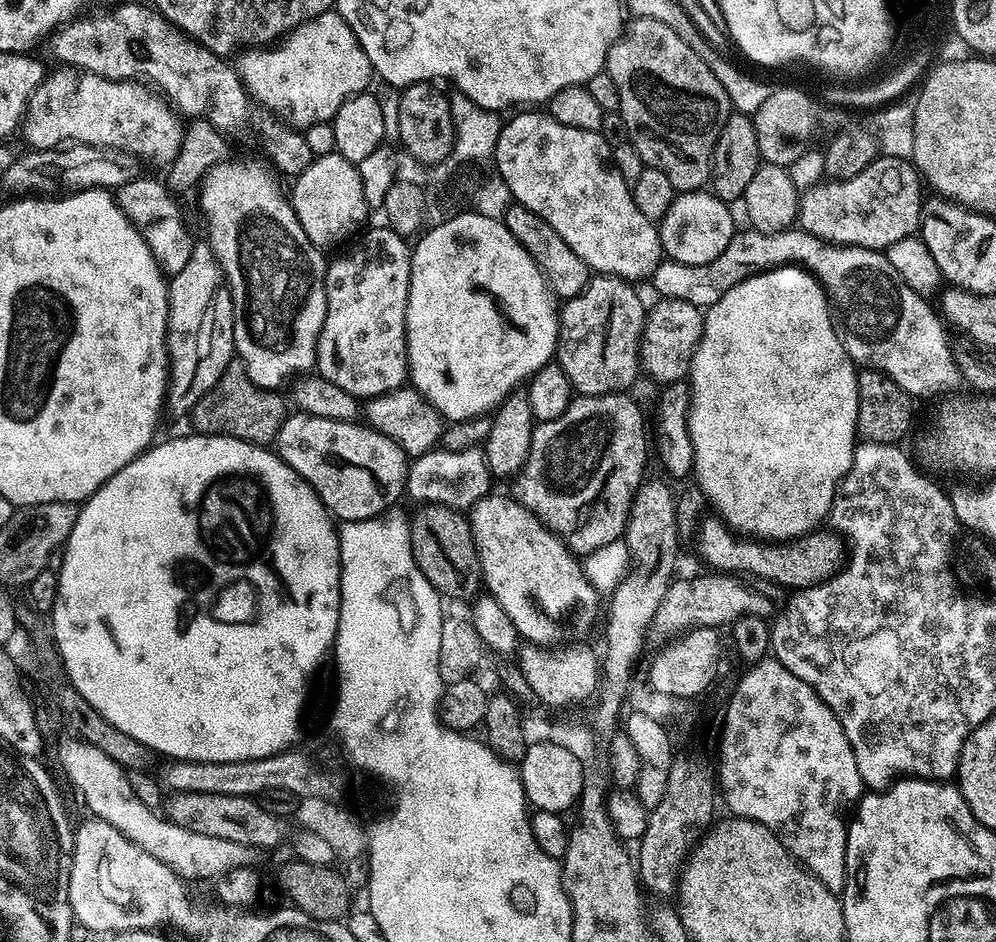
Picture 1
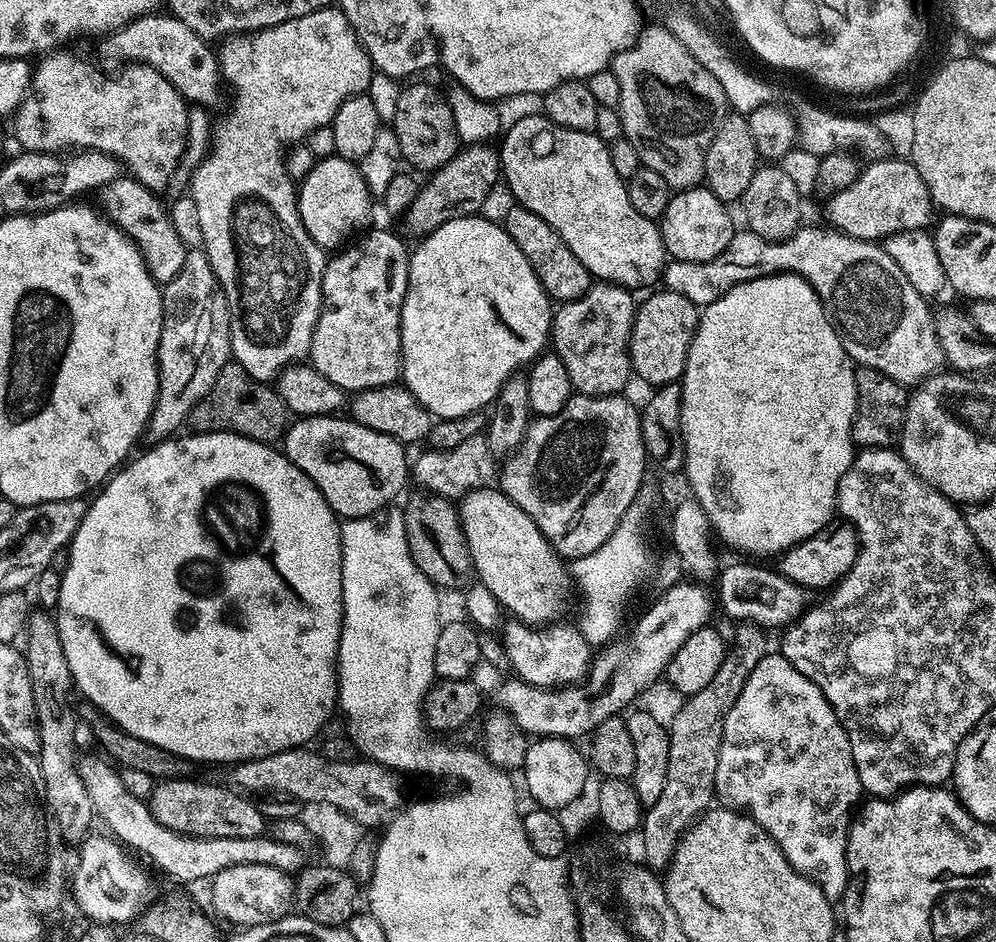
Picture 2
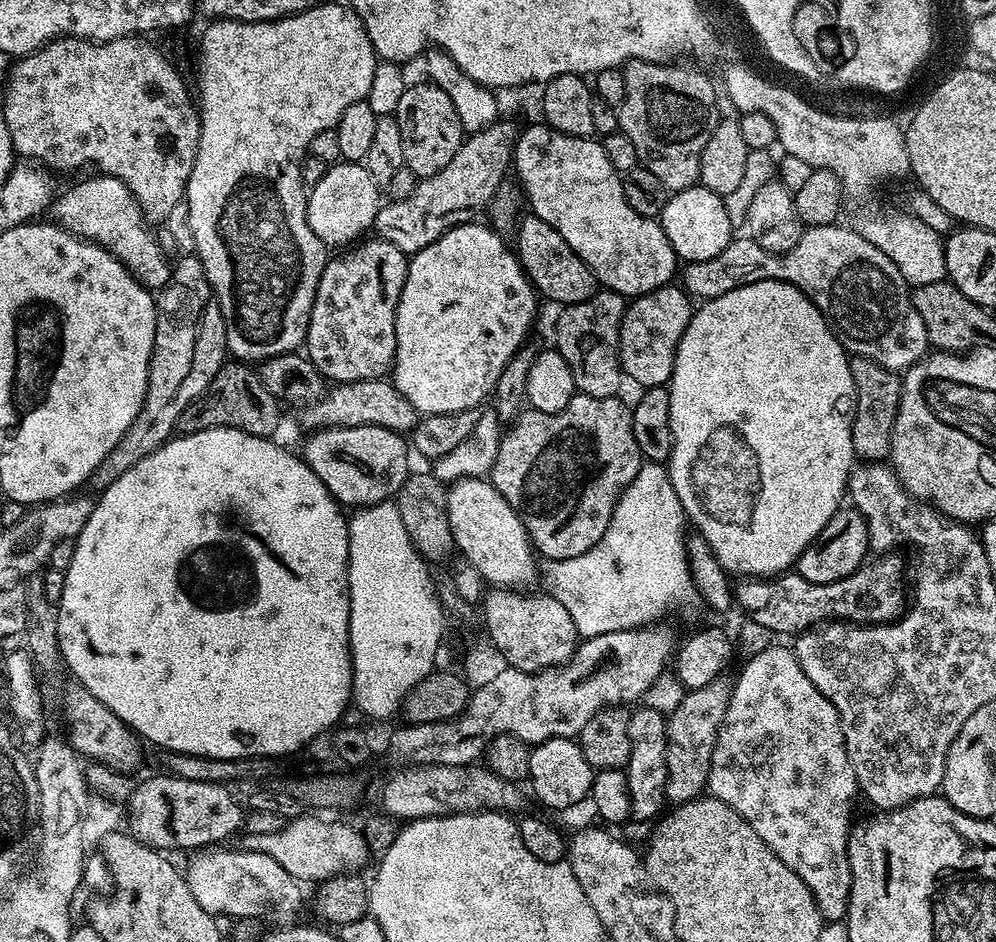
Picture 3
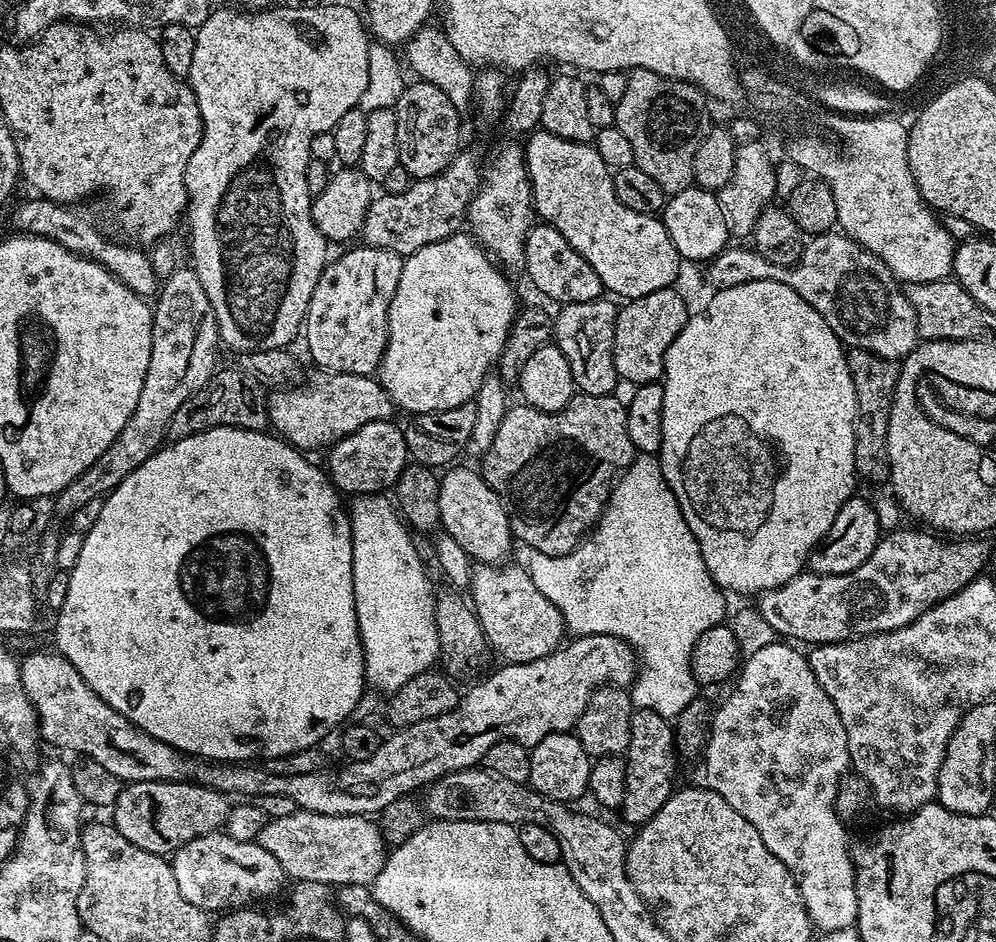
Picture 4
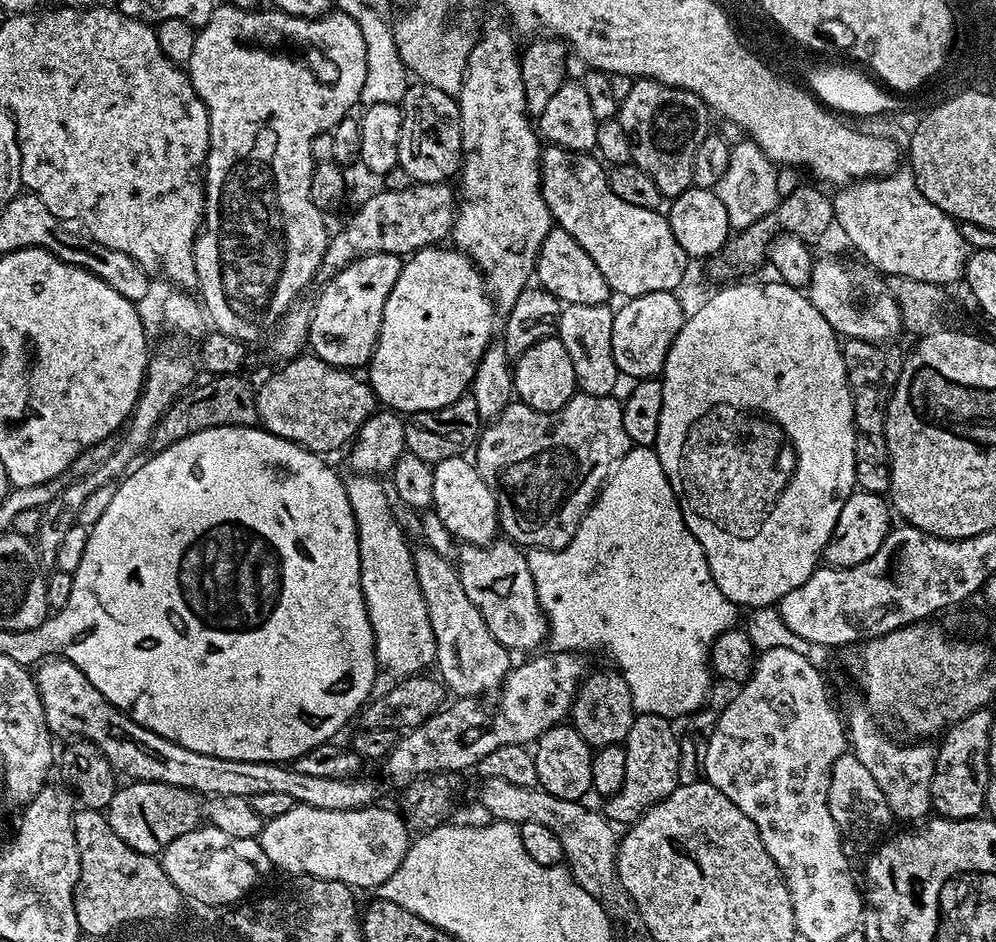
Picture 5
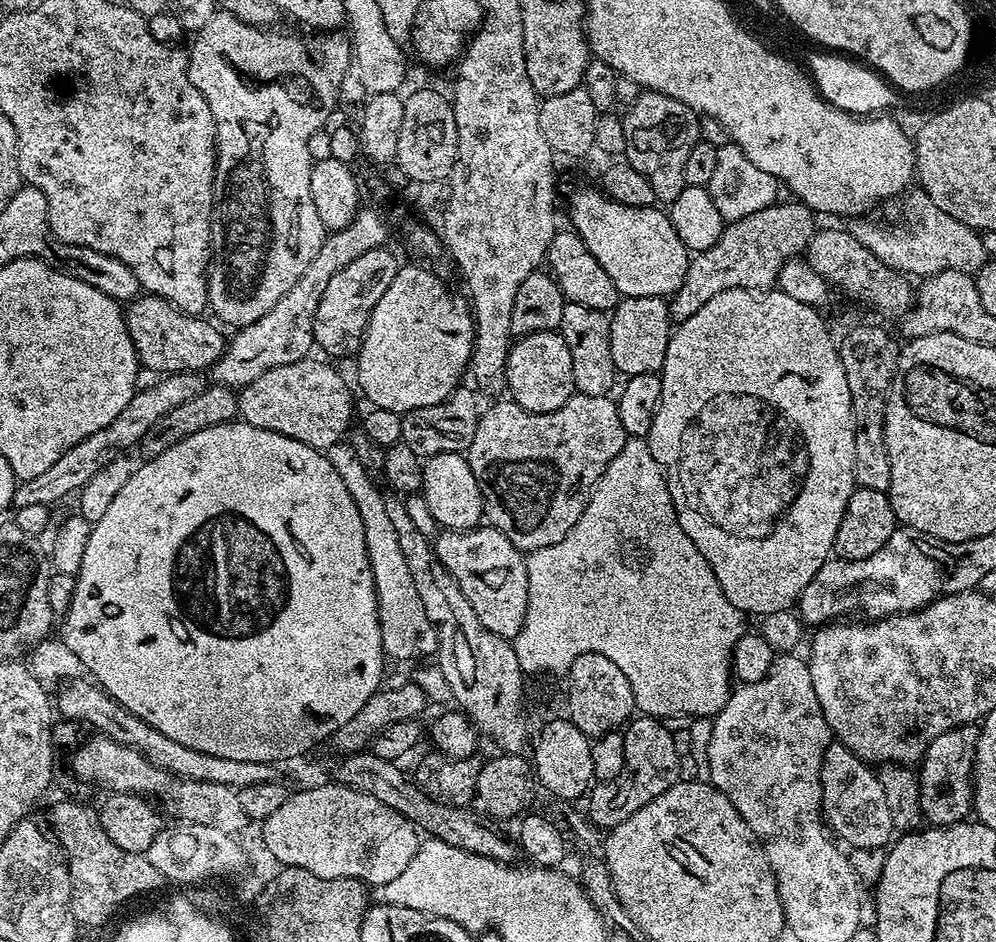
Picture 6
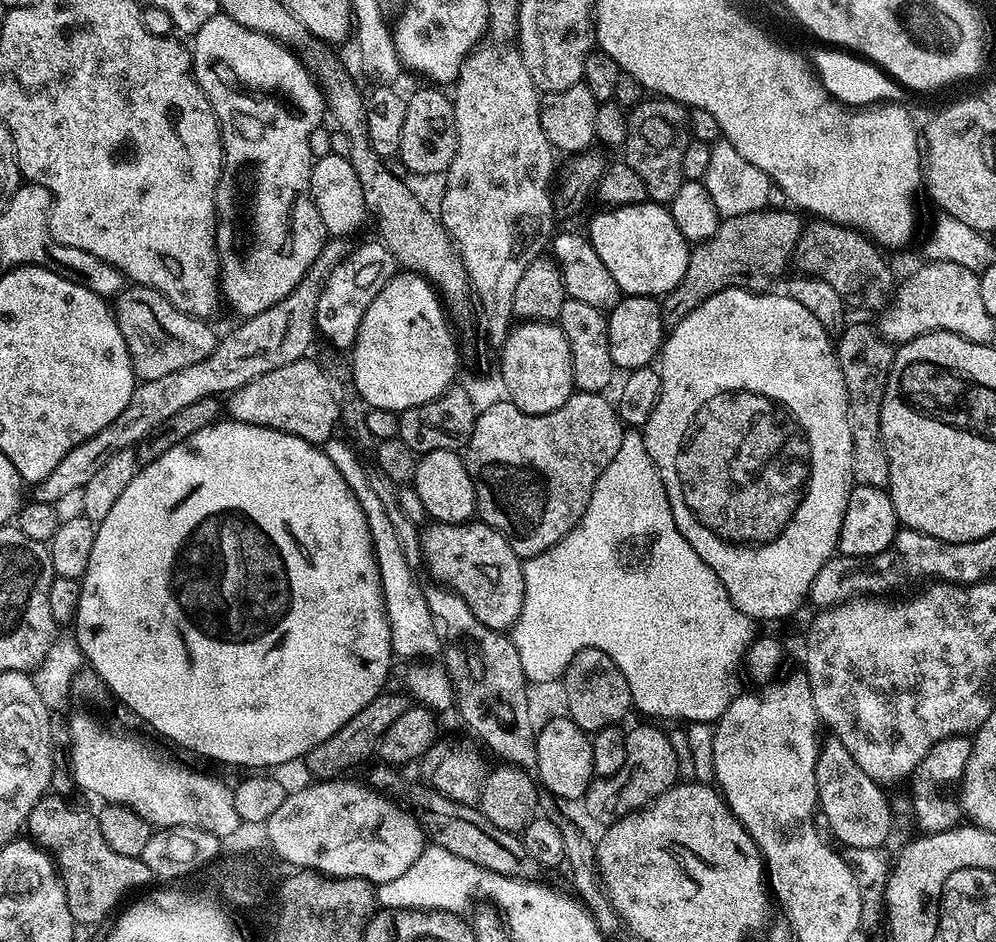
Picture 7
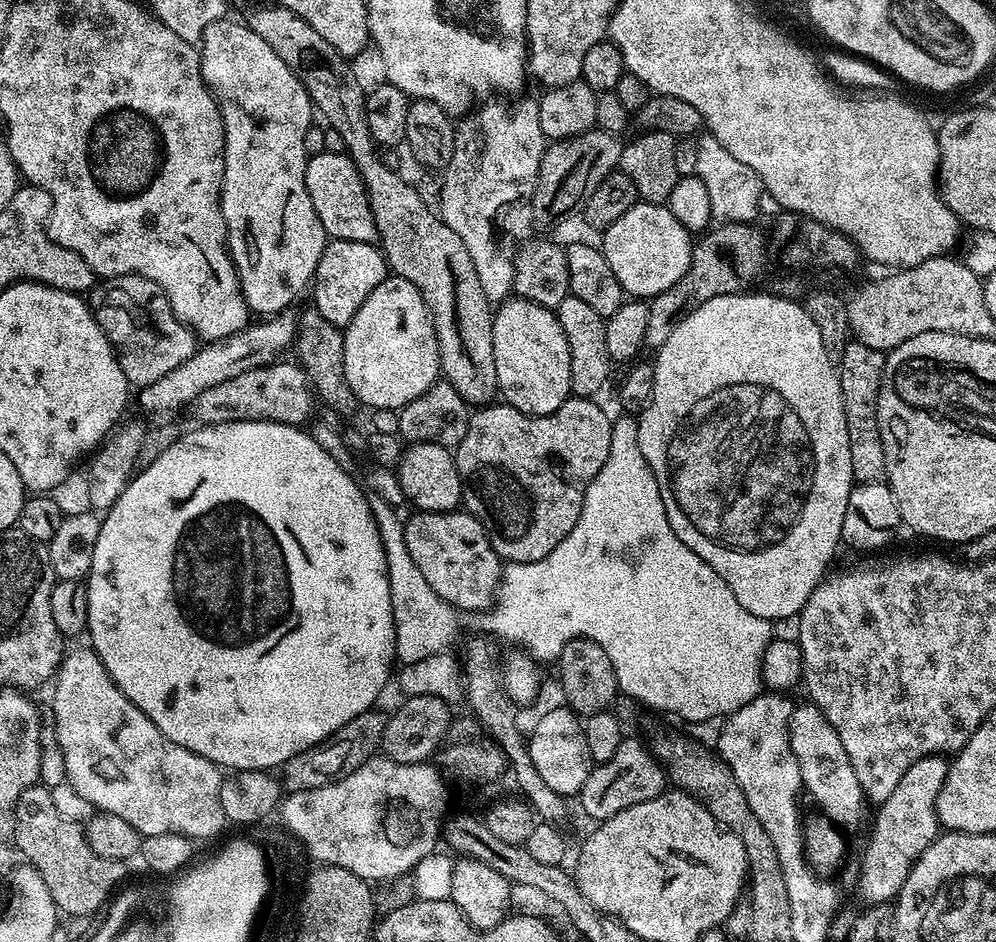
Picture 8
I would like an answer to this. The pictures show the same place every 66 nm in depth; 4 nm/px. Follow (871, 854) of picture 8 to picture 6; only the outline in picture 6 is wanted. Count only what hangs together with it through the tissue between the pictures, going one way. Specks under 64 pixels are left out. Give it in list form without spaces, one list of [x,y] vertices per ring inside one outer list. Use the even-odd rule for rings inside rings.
[[[963,724],[951,728],[930,742],[918,764],[920,801],[924,819],[929,825],[959,824],[969,815],[972,807],[972,767],[978,746],[979,727]]]

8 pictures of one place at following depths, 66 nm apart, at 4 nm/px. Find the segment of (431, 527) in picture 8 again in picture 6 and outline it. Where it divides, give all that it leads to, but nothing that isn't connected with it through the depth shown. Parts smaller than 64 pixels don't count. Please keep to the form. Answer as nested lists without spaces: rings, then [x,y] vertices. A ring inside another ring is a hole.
[[[477,526],[463,530],[444,530],[435,537],[437,559],[461,587],[462,593],[474,608],[483,626],[502,637],[515,638],[520,632],[528,609],[528,565],[525,553],[516,548],[506,534],[491,526]]]

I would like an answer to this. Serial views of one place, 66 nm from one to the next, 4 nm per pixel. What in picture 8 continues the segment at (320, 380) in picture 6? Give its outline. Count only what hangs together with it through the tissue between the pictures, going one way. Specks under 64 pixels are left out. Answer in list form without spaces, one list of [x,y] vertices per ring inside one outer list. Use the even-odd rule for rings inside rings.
[[[277,362],[246,370],[246,374],[230,378],[230,382],[218,382],[218,386],[202,390],[202,394],[192,400],[190,411],[200,419],[197,421],[201,425],[225,424],[235,420],[265,420],[279,424],[307,425],[313,419],[313,384],[299,363],[284,363]]]

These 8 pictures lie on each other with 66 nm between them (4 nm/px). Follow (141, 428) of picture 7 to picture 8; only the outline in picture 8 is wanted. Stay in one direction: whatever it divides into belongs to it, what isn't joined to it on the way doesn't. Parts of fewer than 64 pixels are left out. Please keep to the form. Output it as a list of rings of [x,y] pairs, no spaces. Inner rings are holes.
[[[295,311],[277,312],[267,317],[264,324],[249,323],[247,328],[238,334],[230,334],[221,340],[207,341],[197,347],[195,354],[182,366],[174,366],[170,374],[162,374],[158,382],[150,382],[150,386],[139,389],[140,408],[144,412],[172,412],[175,408],[191,405],[202,390],[210,390],[210,386],[218,386],[218,382],[230,382],[230,378],[238,378],[238,374],[246,374],[246,370],[261,368],[267,364],[277,363],[284,351],[293,347],[297,334],[298,316]]]

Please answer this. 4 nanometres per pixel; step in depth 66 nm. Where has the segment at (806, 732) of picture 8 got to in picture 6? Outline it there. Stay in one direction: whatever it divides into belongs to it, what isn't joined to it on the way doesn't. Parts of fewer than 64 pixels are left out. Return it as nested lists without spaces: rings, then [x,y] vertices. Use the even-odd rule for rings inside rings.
[[[834,742],[824,756],[820,781],[823,786],[821,811],[829,829],[839,841],[844,840],[851,849],[884,848],[889,845],[895,828],[879,775],[869,765],[857,758],[844,744]]]

